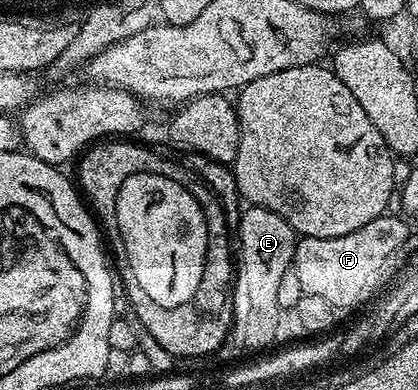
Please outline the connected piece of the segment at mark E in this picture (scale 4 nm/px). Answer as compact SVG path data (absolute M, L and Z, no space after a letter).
M245 206L240 212L240 243L238 247L238 262L234 267L234 282L232 284L232 301L230 304L230 339L240 339L244 343L240 349L244 353L260 351L268 347L276 339L276 330L280 327L280 316L282 310L278 305L277 288L278 281L287 271L293 270L292 258L296 252L298 236L284 218L265 207Z

